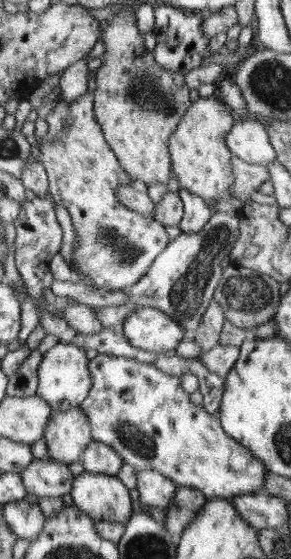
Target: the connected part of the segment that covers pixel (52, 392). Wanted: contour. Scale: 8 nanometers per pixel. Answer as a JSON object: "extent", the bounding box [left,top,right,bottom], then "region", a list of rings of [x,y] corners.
{"extent":[36,343,92,411],"region":[[[57,343],[43,354],[38,366],[38,388],[36,395],[46,401],[53,411],[65,411],[80,407],[83,400],[89,395],[92,386],[92,375],[88,370],[88,358],[85,348],[73,344]]]}

